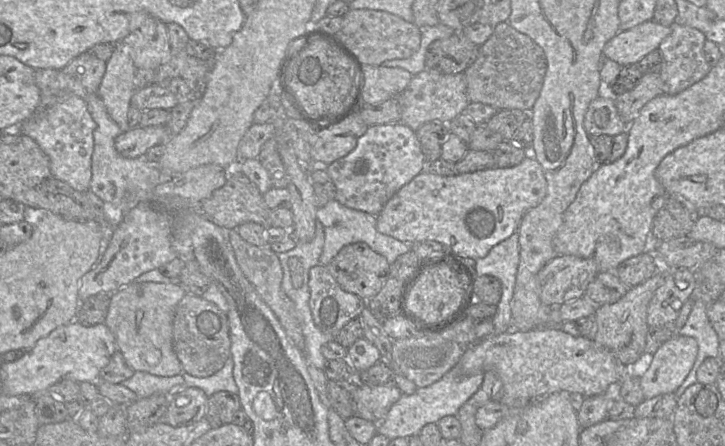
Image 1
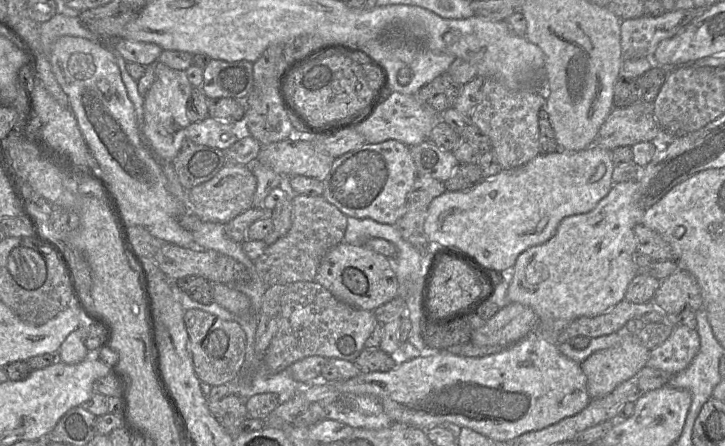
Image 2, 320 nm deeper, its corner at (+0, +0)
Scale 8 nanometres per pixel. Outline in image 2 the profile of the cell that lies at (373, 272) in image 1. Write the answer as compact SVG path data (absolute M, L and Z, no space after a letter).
M341 242L323 258L315 280L334 297L353 307L375 311L398 296L398 280L389 259L365 246Z

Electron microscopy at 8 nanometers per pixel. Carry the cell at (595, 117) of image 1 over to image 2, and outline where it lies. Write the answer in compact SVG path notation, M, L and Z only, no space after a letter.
M591 145L579 151L559 149L549 154L540 153L525 165L501 170L469 190L446 190L429 204L424 231L431 242L457 246L491 270L508 273L523 251L547 242L565 217L589 212L609 193L614 185L612 172L615 167L611 152Z

